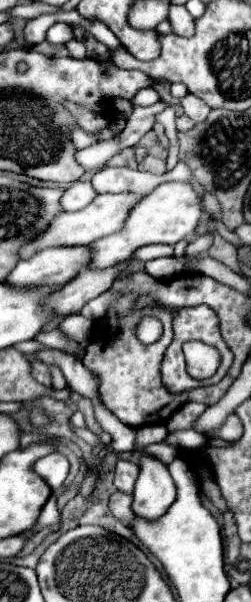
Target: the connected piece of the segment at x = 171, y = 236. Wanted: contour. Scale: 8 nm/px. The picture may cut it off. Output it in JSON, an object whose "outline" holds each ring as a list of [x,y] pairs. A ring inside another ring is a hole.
{"outline":[[[166,182],[156,186],[148,196],[132,208],[124,228],[112,236],[106,236],[98,240],[96,244],[90,244],[92,248],[92,268],[108,268],[108,264],[118,264],[120,260],[128,260],[136,248],[144,244],[170,244],[174,246],[188,234],[192,234],[204,214],[202,200],[196,194],[194,186],[190,182]]]}

